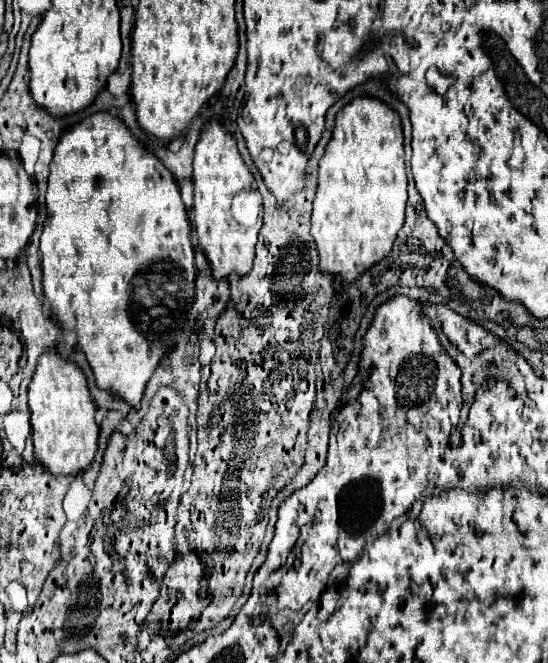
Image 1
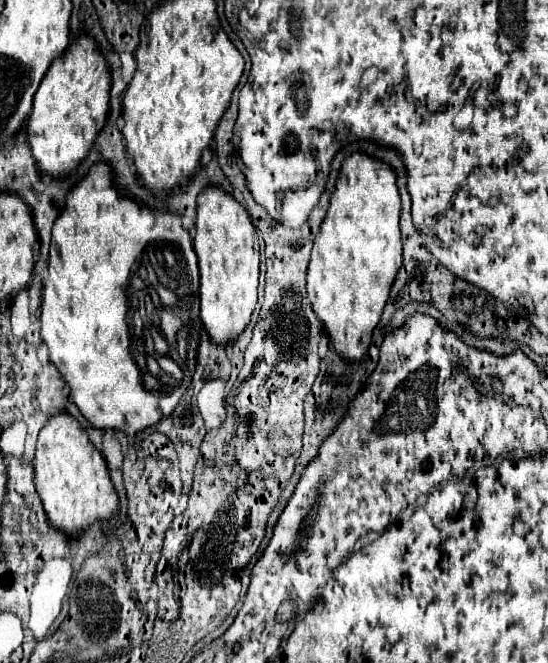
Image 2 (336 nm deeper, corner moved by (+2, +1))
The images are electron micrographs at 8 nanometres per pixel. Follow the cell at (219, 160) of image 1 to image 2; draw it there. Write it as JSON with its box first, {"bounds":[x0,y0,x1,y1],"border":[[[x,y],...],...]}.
{"bounds":[194,185,258,343],"border":[[[208,185],[198,195],[194,237],[199,273],[200,317],[214,343],[232,343],[244,331],[258,299],[258,235],[248,211],[218,185]]]}

